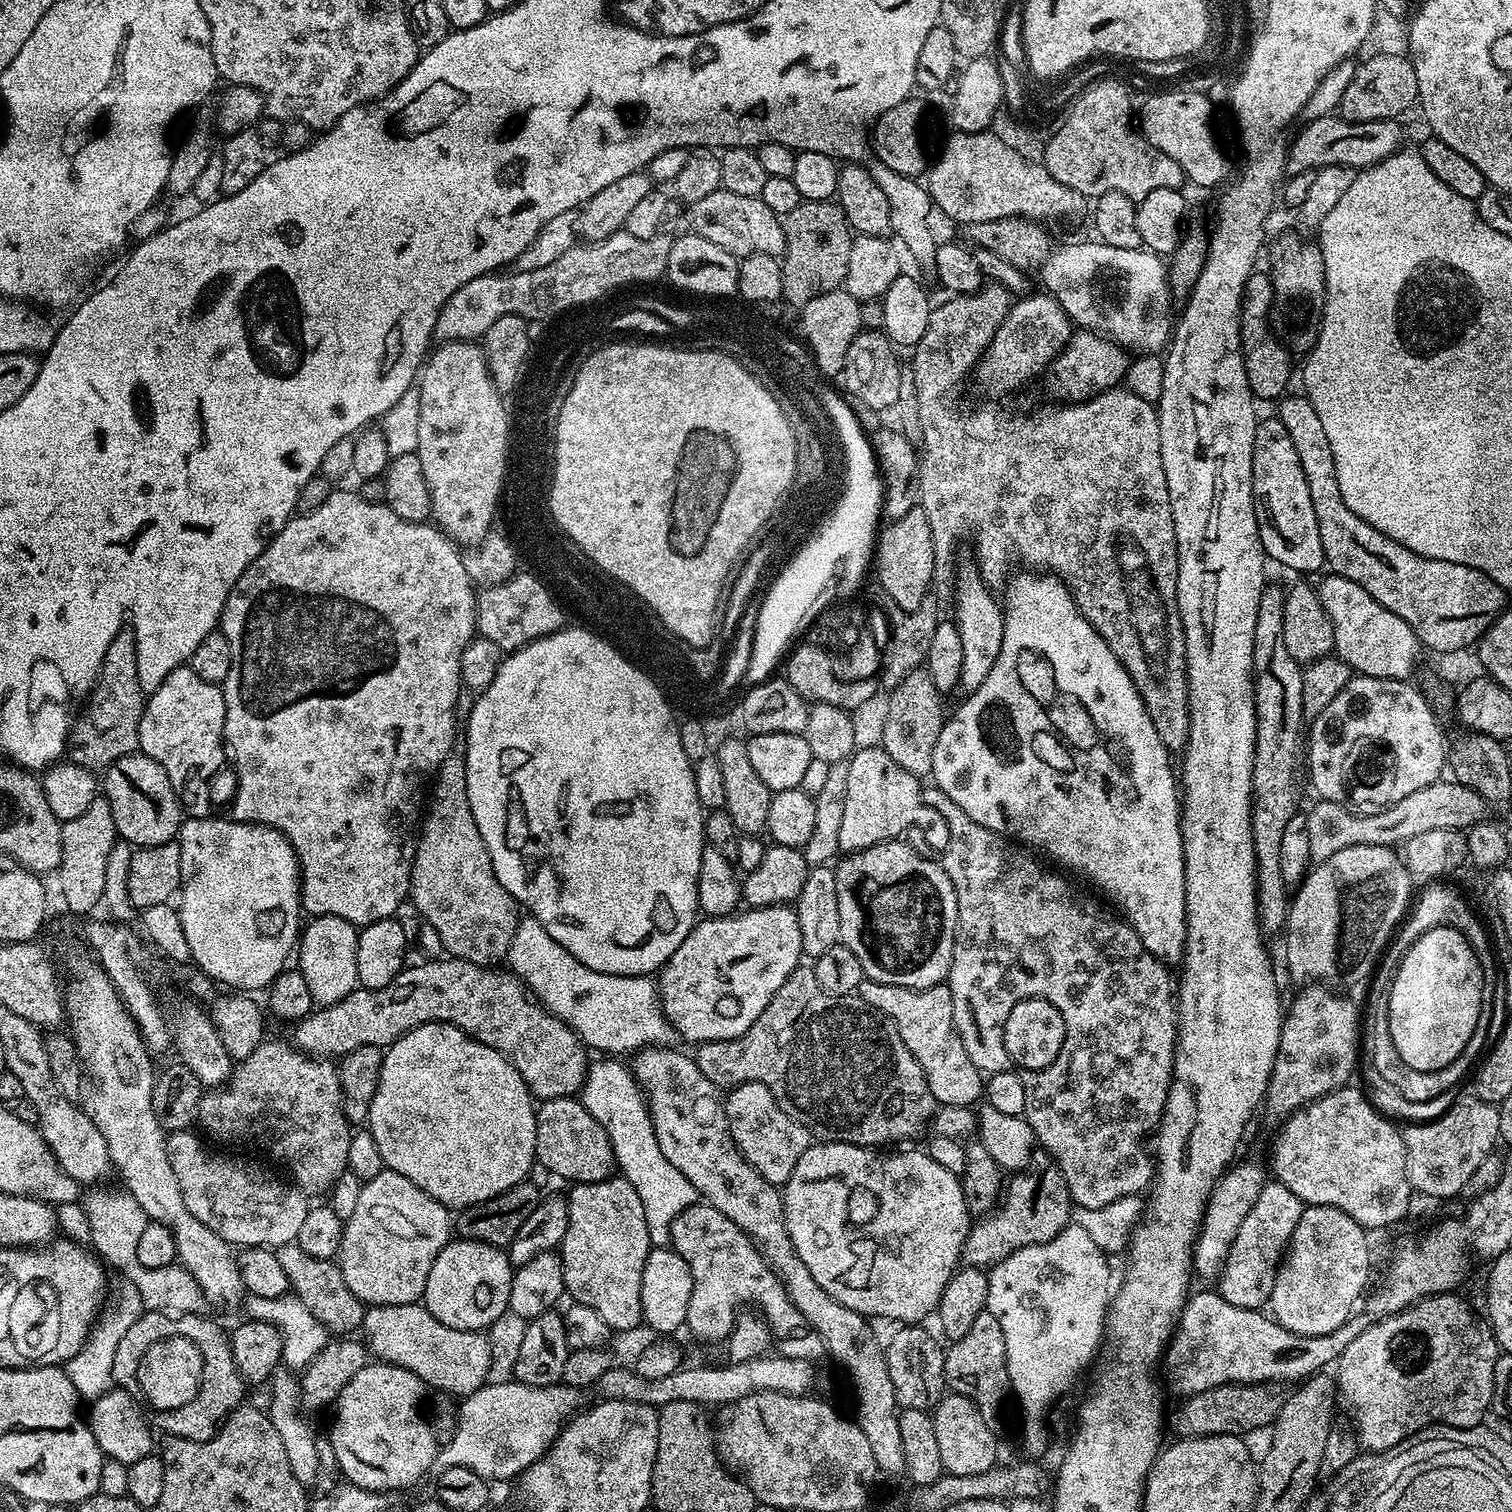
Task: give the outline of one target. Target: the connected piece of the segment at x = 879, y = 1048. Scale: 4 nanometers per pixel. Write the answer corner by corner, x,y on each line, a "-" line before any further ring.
797,966
789,974
786,982
782,982
782,986
774,994
774,998
770,998
766,1010
762,1010
762,1014
758,1014
758,1018
750,1026
750,1030
746,1030
743,1036
699,1045
694,1052
698,1070
702,1070
702,1074
706,1074
706,1078
710,1078
710,1082
714,1082
721,1090
728,1090
746,1082
758,1082
762,1086
766,1086
770,1090
770,1094
774,1094
778,1106
782,1106
782,1110
786,1110
786,1114
790,1114
790,1118
794,1118
802,1126
806,1126
817,1141
826,1144
892,1146
884,1144
892,1144
895,1140
908,1140
911,1136
918,1135
924,1127
928,1128
937,1112
938,1105
926,1082
922,1066
918,1066
914,1054
910,1054
910,1050
906,1050
906,1042
902,1042
902,1034
898,1034
898,1026
894,1026
894,1022
889,1016
882,1014
864,1000
852,996
832,996
826,990
822,990
816,977
815,967
804,967

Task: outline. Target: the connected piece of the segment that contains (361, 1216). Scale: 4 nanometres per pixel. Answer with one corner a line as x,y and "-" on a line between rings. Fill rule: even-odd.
382,1171
378,1178
363,1181
361,1188
352,1213
344,1220
338,1257
348,1288
368,1306
419,1303
434,1258
438,1258
454,1232
449,1209
397,1172

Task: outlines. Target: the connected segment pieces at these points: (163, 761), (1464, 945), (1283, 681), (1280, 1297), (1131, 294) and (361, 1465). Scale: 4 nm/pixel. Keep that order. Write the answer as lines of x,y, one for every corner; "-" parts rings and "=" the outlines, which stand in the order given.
190,666
176,668
145,699
140,719
139,751
154,758
176,791
176,797
187,815
200,818
208,808
208,795
212,792
212,779
226,760
224,719
226,706
221,685
198,678
=
1429,927
1400,959
1389,992
1390,1035
1406,1066
1436,1071
1454,1062
1474,1034
1481,1002
1482,970
1475,948
1454,927
=
1265,587
1264,593
1260,595
1258,602
1258,618
1254,622
1254,650
1252,651
1252,678
1256,685
1256,757
1254,758
1254,770
1252,771
1252,841
1256,851
1256,902
1260,913
1260,927
1265,933
1276,932
1285,927
1288,910
1290,907
1290,898
1286,896
1286,885
1282,878
1282,872
1278,870
1278,850
1282,846
1282,830
1297,815
1296,812
1296,771
1302,768
1302,736
1300,740
1300,731
1305,731
1306,724
1304,719
1304,707
1302,706
1302,668
1297,664
1294,657
1285,654
1284,639
1282,638
1282,626
1284,625
1284,594
1285,589
=
1314,1204
1305,1207
1304,1213
1298,1218
1298,1226
1294,1226
1294,1234
1288,1240
1282,1263
1276,1270
1270,1301
1270,1312
1276,1323
1299,1336
1330,1334
1346,1323
1361,1303
1365,1295
1364,1287
1368,1284
1368,1275
1372,1272
1372,1252
1368,1249
1368,1236
1366,1229
1354,1222
1350,1214
1334,1206
=
1099,240
1076,242
1049,251
1038,275
1077,327
1105,335
1135,353
1156,354
1167,347
1174,330
1173,321
1164,320
1170,312
1172,291
1161,260
1144,248
1121,250
=
369,1362
362,1370
358,1370
358,1374
354,1374
354,1378
350,1378
350,1382
346,1382
346,1386
341,1390
340,1395
334,1401
334,1409
336,1408
336,1417
332,1420
332,1452
336,1455
336,1464
340,1467
340,1472
345,1481
349,1484
356,1484
368,1491
374,1492
390,1492
395,1494
402,1493
403,1488
412,1488
424,1475
432,1472
432,1463
438,1451
438,1445
434,1434
430,1430
425,1413
420,1412
420,1399
426,1393
426,1385
424,1381
418,1378
418,1374
414,1374
410,1370
406,1370
402,1366
394,1366
383,1362

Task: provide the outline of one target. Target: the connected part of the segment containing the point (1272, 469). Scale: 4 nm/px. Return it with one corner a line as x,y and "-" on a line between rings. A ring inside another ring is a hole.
1278,418
1261,419
1254,430
1252,497
1260,541
1269,561
1277,560
1292,572
1316,572
1325,567
1318,518
1314,514
1314,502
1310,502
1310,486
1306,486
1306,474
1302,474
1294,441

